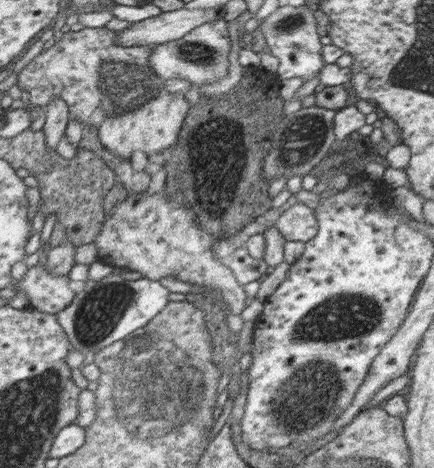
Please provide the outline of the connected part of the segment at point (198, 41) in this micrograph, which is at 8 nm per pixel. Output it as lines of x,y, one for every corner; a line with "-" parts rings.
222,19
205,23
193,29
193,32
181,37
179,40
165,44
153,45
153,52
149,56
149,65
159,78
185,79
191,86
214,84
221,82
229,74
229,53
231,41
227,23

